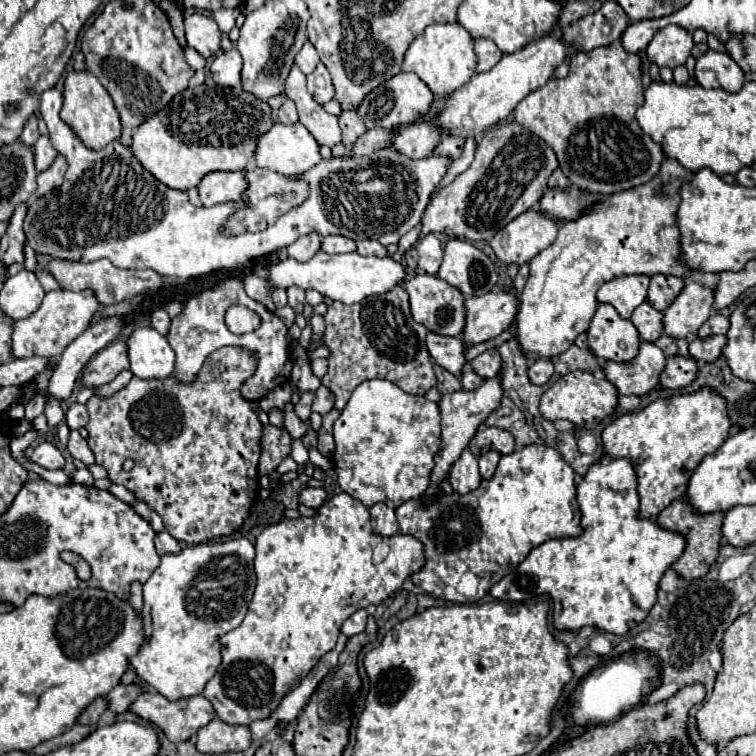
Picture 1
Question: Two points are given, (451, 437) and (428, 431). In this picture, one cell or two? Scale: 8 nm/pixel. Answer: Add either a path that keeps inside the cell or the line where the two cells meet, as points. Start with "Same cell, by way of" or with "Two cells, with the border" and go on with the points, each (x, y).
Two cells, with the border (423, 496), (431, 483), (431, 474), (435, 467), (435, 456), (440, 452), (441, 447), (441, 417), (437, 402)

